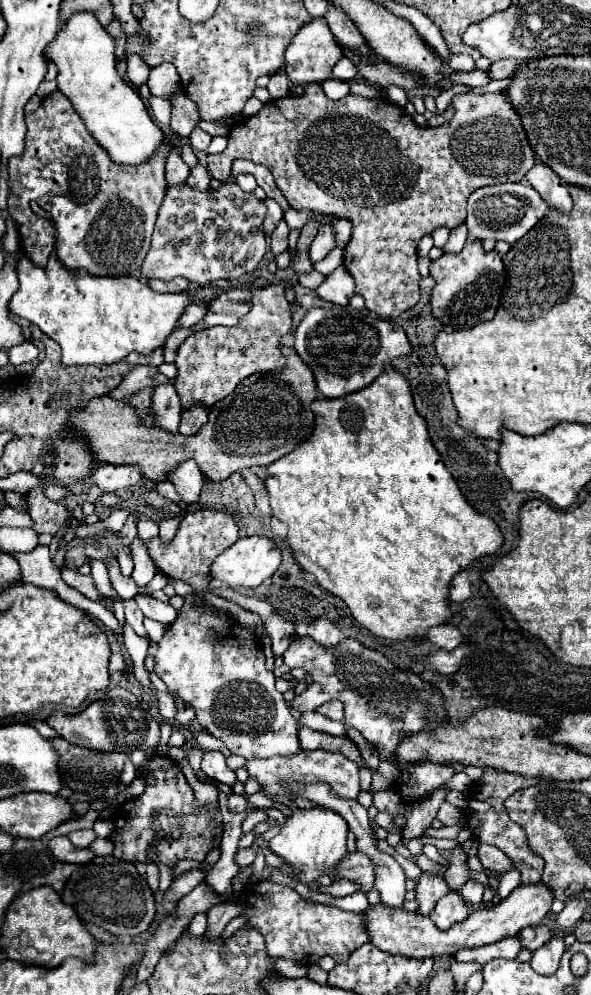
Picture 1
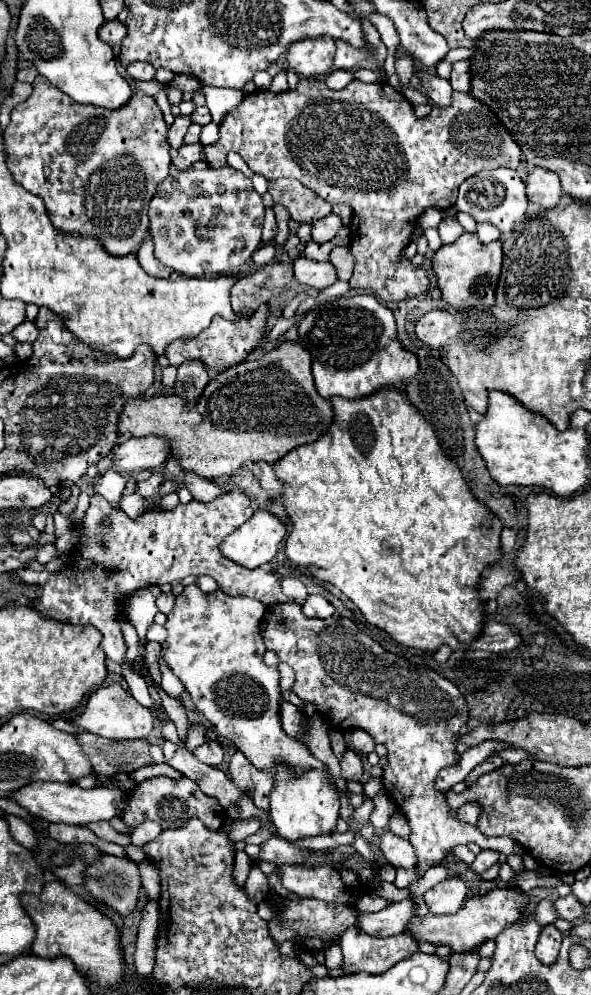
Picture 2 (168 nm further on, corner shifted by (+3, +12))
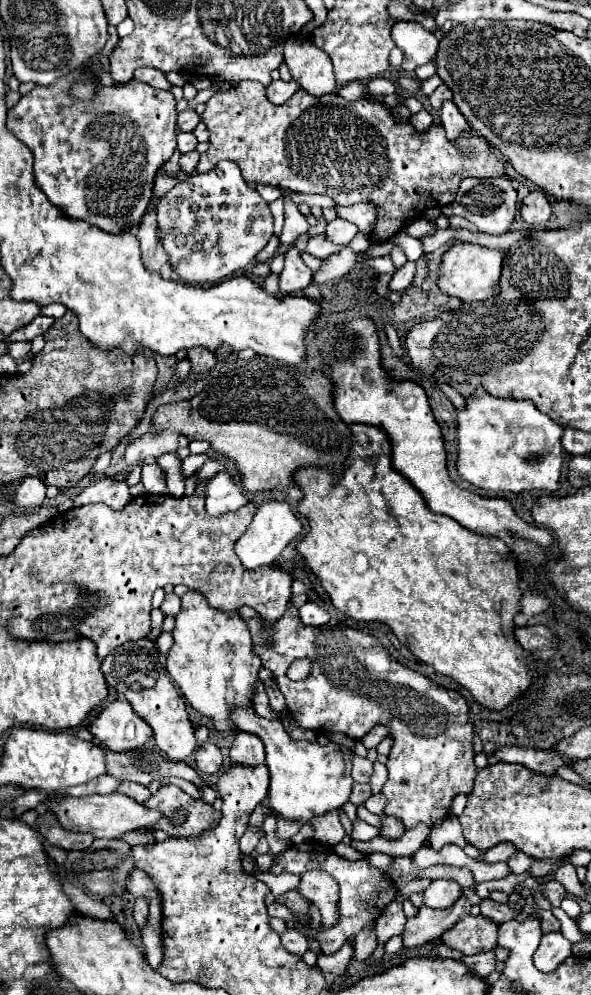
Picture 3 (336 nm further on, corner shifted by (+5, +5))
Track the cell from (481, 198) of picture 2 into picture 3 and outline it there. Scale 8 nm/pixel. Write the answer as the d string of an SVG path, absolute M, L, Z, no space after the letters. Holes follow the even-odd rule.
M468 177L460 183L460 189L456 193L454 203L442 207L444 215L458 215L468 221L472 221L478 231L488 235L502 235L508 231L514 215L516 215L516 191L510 185L508 177L488 177L488 179L476 179Z

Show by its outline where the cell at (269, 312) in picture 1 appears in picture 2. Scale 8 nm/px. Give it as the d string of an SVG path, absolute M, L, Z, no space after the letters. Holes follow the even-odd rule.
M262 304L254 316L250 316L250 320L224 320L224 318L214 318L212 324L202 330L194 340L174 340L174 344L168 344L166 348L166 358L170 362L170 366L180 366L186 360L202 360L202 364L206 366L206 370L226 370L234 364L240 364L242 360L246 360L252 352L256 352L266 336L266 322L268 322L268 312L270 306Z

